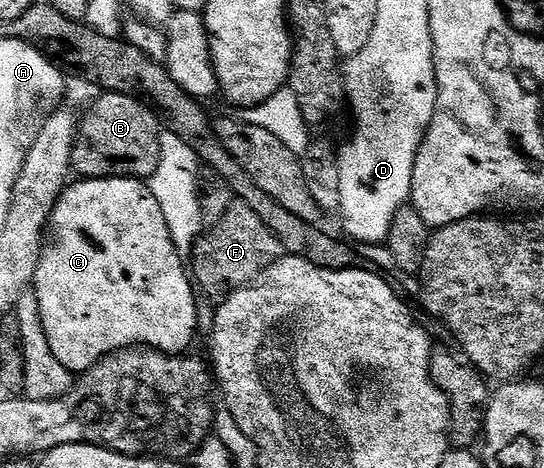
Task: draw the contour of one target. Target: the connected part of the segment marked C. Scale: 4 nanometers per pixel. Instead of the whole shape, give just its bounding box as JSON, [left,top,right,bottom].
[31,178,196,372]

